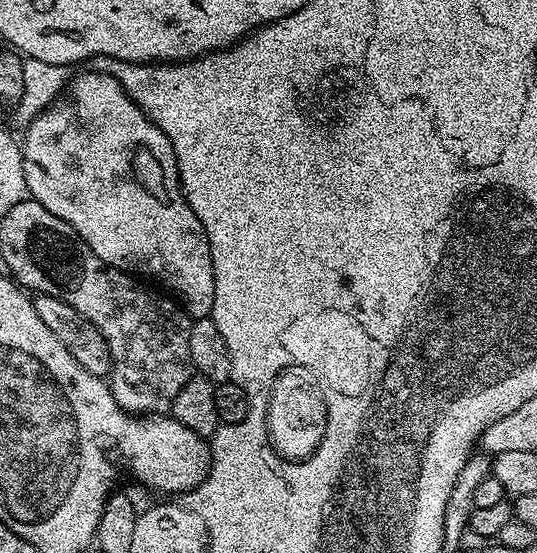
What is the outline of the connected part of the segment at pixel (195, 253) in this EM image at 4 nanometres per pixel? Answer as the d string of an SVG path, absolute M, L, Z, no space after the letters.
M97 70L86 72L83 76L75 75L68 85L68 94L59 96L54 103L47 106L31 124L25 125L24 132L26 132L26 137L21 137L20 143L29 199L40 202L40 206L44 206L44 210L48 210L48 214L56 214L56 218L68 222L68 226L72 226L72 230L76 230L76 234L81 240L105 264L110 264L112 267L118 268L122 272L131 273L138 278L151 276L155 280L153 283L155 285L163 284L163 286L158 286L165 289L177 303L181 304L186 309L186 313L194 320L207 319L216 294L216 282L212 270L212 250L208 242L208 234L204 234L204 226L200 226L200 218L196 218L196 214L192 214L192 206L188 206L186 196L182 192L182 183L178 177L178 163L176 162L176 154L172 150L172 142L166 137L164 130L157 128L142 113L140 106L125 92L120 86L120 82L116 82L116 78L112 78L109 72Z

